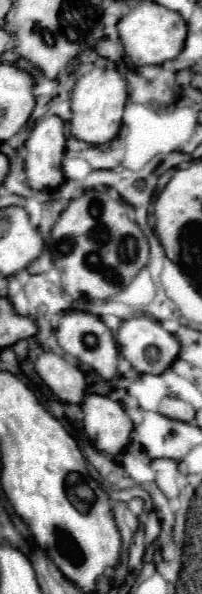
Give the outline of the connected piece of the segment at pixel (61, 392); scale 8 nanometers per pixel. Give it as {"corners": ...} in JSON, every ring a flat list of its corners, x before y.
{"corners":[[43,352,35,362,35,372,59,400,67,404,83,402,88,383,75,362,53,352]]}

